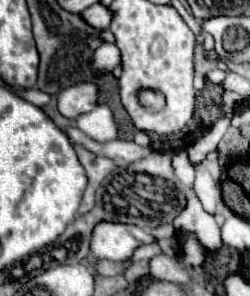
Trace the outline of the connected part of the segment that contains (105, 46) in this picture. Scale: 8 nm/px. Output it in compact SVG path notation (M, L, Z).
M101 43L101 47L97 47L93 53L93 73L95 75L113 73L119 61L121 61L119 49L113 43Z

